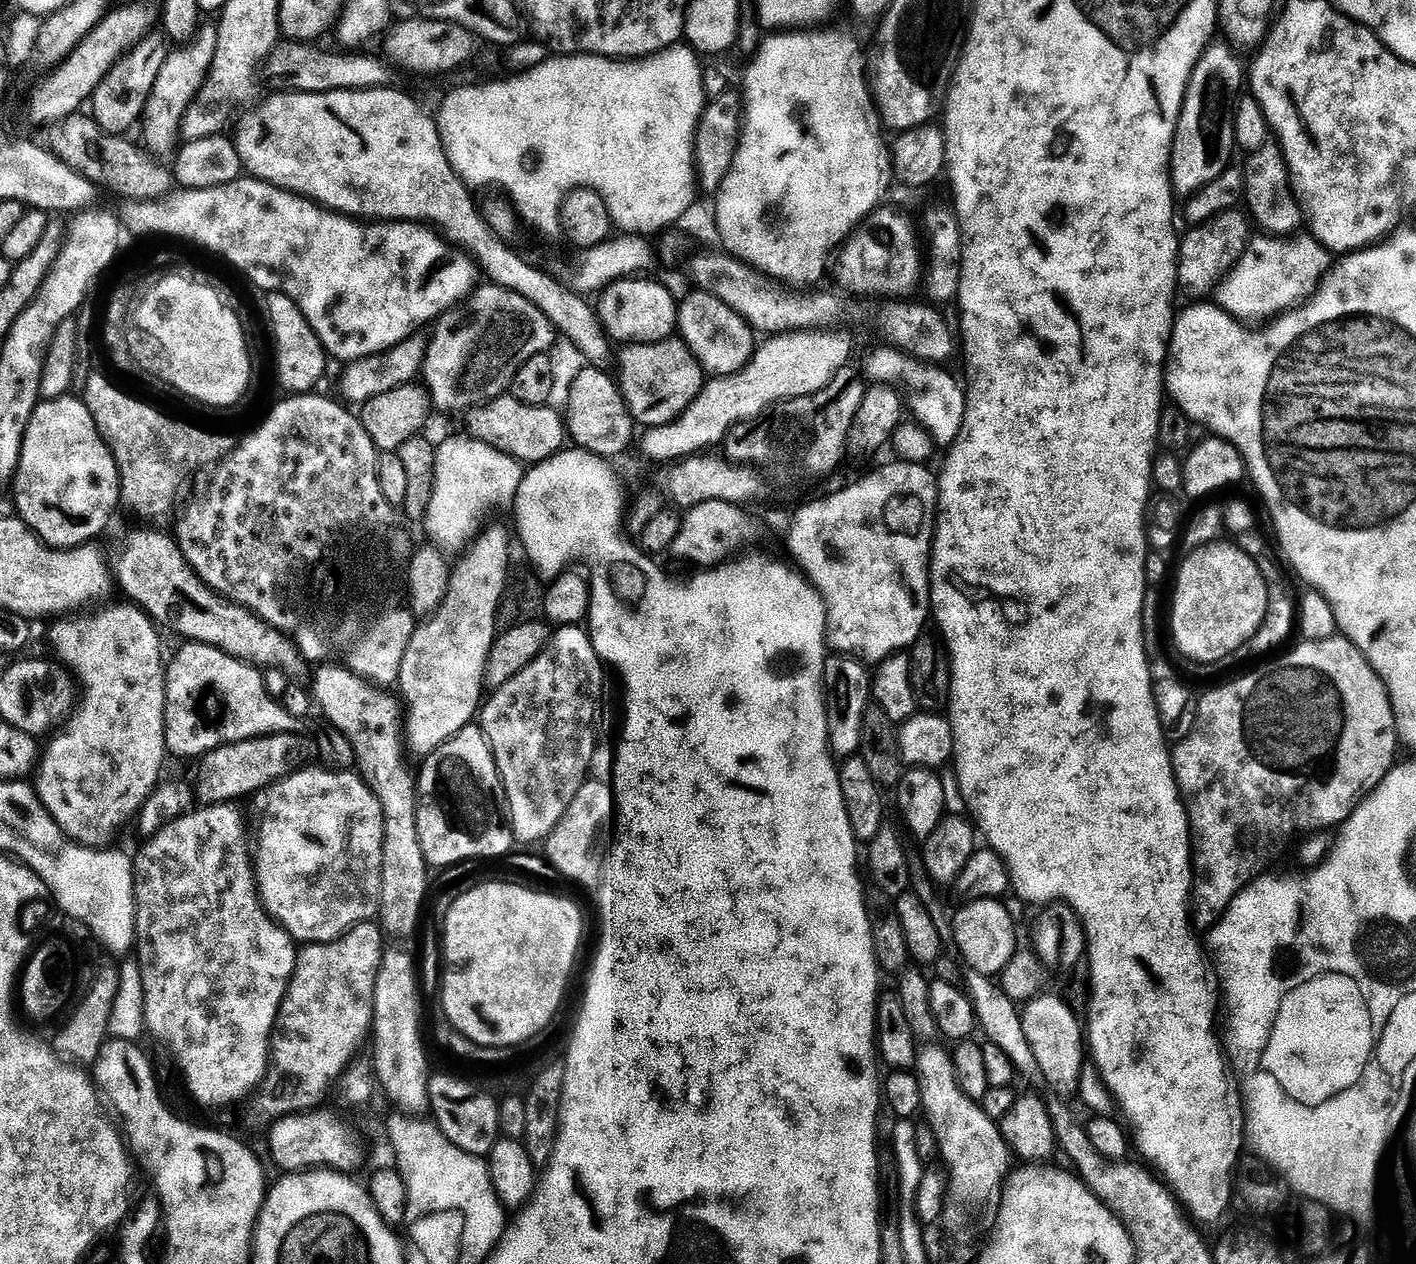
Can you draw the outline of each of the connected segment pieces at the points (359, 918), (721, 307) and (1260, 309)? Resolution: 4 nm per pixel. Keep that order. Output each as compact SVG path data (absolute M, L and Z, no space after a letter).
M359 782L353 789L337 790L334 793L317 794L305 803L296 804L298 810L290 810L286 814L272 814L267 817L260 834L260 880L258 879L259 896L267 908L269 916L273 917L280 927L285 928L292 935L293 940L301 945L333 944L342 940L352 929L360 924L375 921L376 911L382 908L383 894L383 844L384 818L383 806L379 798L367 783Z
M692 296L685 304L683 301L678 308L678 320L682 332L684 328L683 343L688 345L692 355L709 375L731 377L748 367L754 356L755 337L748 336L750 332L745 327L745 319L730 306L724 305L717 296Z
M1306 232L1289 237L1255 235L1249 239L1247 249L1234 266L1230 292L1220 296L1221 309L1244 322L1270 320L1283 315L1318 289L1331 267L1330 259L1328 250L1318 243L1315 236Z

